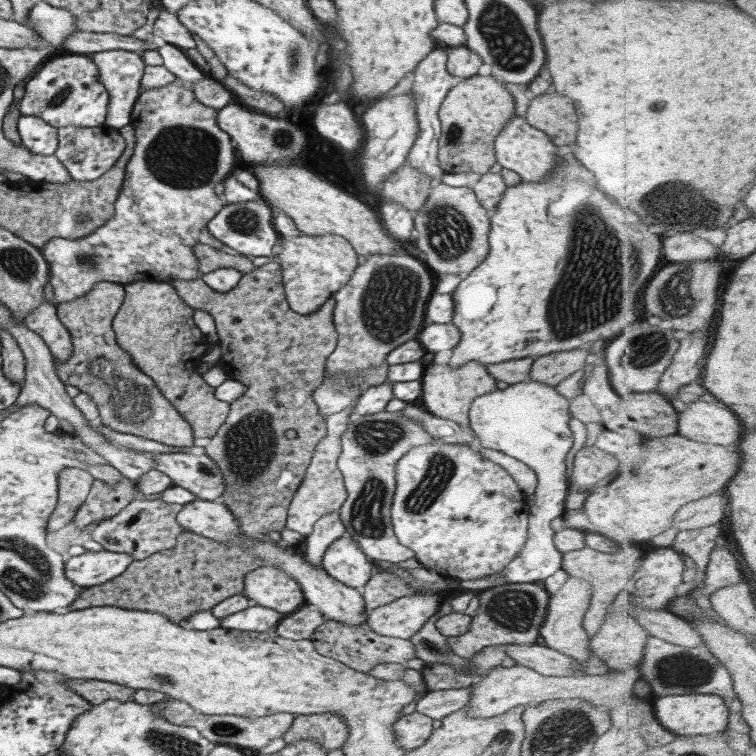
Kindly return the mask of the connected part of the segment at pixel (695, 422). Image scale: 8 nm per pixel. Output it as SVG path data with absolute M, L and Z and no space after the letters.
M693 402L678 409L677 434L700 443L730 446L744 434L740 418L722 402Z

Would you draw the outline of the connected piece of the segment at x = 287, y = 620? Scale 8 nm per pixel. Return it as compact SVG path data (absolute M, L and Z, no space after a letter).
M304 602L294 612L283 615L276 624L277 633L292 640L308 639L325 620L318 609Z

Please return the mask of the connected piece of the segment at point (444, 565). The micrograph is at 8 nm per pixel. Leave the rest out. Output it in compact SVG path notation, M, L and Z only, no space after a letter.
M432 442L430 445L421 445L410 448L410 451L400 458L396 464L396 491L391 506L391 521L397 539L415 552L415 558L428 570L434 570L442 577L448 579L476 580L500 573L510 562L515 561L519 552L527 541L530 508L527 505L526 496L518 489L516 481L498 464L486 459L481 452L474 452L468 445L452 444L446 442Z

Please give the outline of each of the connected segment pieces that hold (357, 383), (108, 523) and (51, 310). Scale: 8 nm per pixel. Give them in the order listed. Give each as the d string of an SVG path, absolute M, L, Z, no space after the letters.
M386 362L377 368L354 373L329 374L325 369L323 383L312 394L318 404L319 414L326 419L354 405L368 387L390 383L388 369L389 364Z
M137 497L118 514L96 524L90 536L110 552L126 553L134 560L146 560L155 552L172 548L176 544L177 536L184 532L176 517L182 507L180 504L168 504L160 499L142 500Z
M45 301L26 316L24 324L42 337L57 362L63 362L72 356L73 342L70 331L58 318L54 305Z

